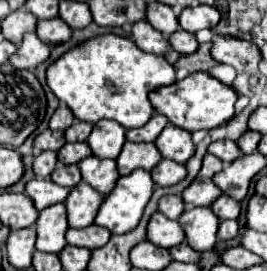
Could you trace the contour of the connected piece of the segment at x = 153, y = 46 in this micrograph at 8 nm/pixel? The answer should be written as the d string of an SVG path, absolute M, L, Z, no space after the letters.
M146 20L132 24L132 40L144 52L152 52L152 54L164 54L170 48L168 40L158 30L154 30Z

